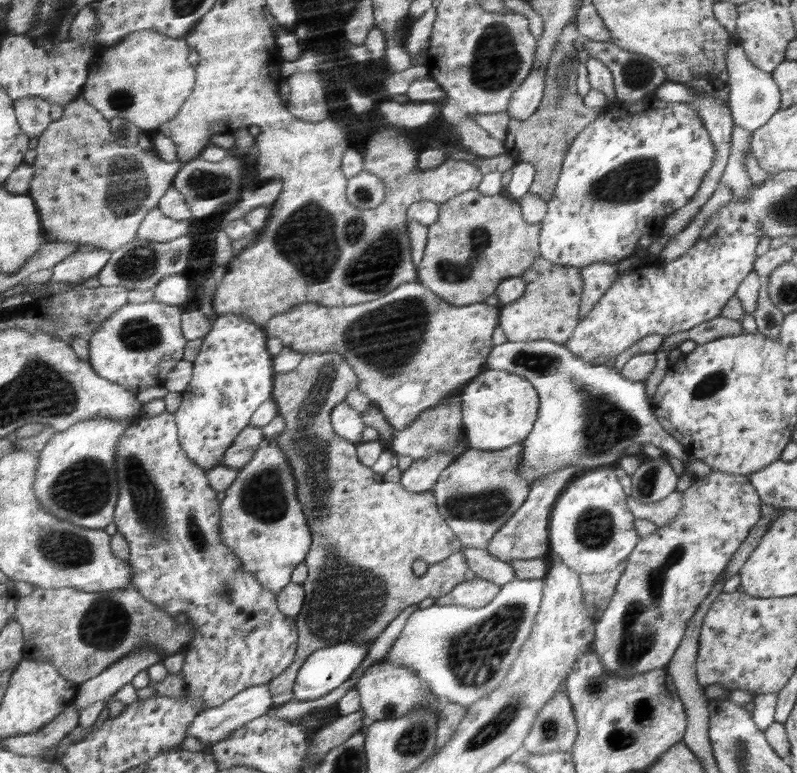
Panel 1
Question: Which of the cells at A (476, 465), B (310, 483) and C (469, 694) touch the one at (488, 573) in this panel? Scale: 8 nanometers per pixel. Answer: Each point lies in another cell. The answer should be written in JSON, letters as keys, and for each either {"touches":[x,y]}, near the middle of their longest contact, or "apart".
{"A":{"touches":[473,547]},"B":{"touches":[466,561]},"C":{"touches":[507,582]}}

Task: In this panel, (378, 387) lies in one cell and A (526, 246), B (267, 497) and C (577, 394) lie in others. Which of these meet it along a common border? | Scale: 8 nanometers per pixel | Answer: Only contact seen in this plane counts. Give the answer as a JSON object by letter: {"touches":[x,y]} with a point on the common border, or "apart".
{"A":{"touches":[442,297]},"B":"apart","C":{"touches":[488,357]}}

